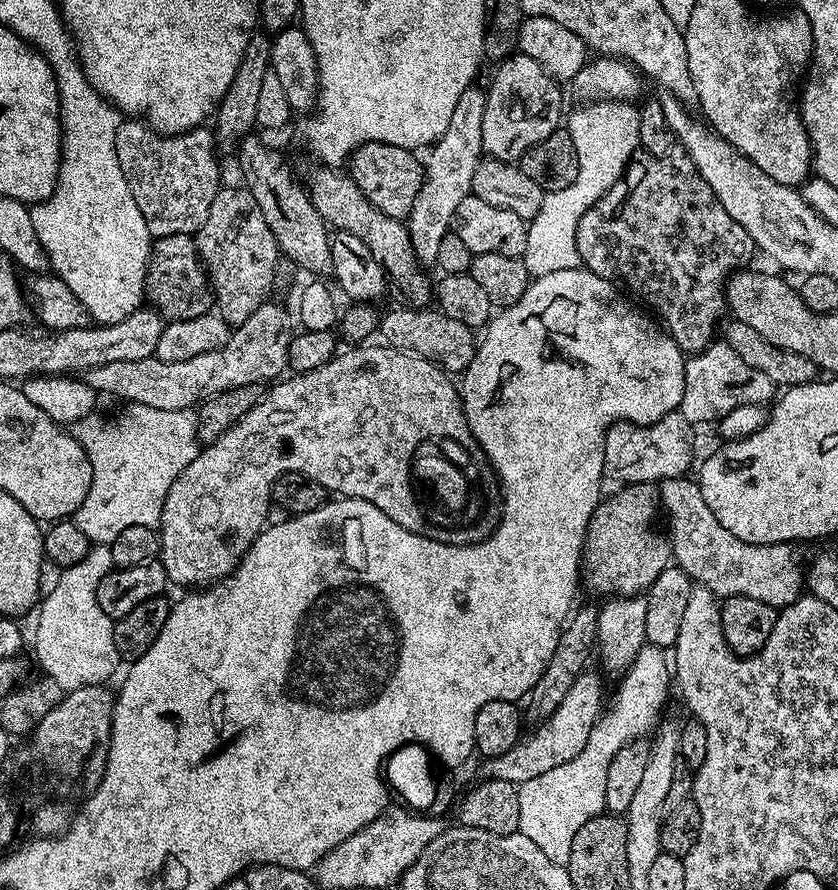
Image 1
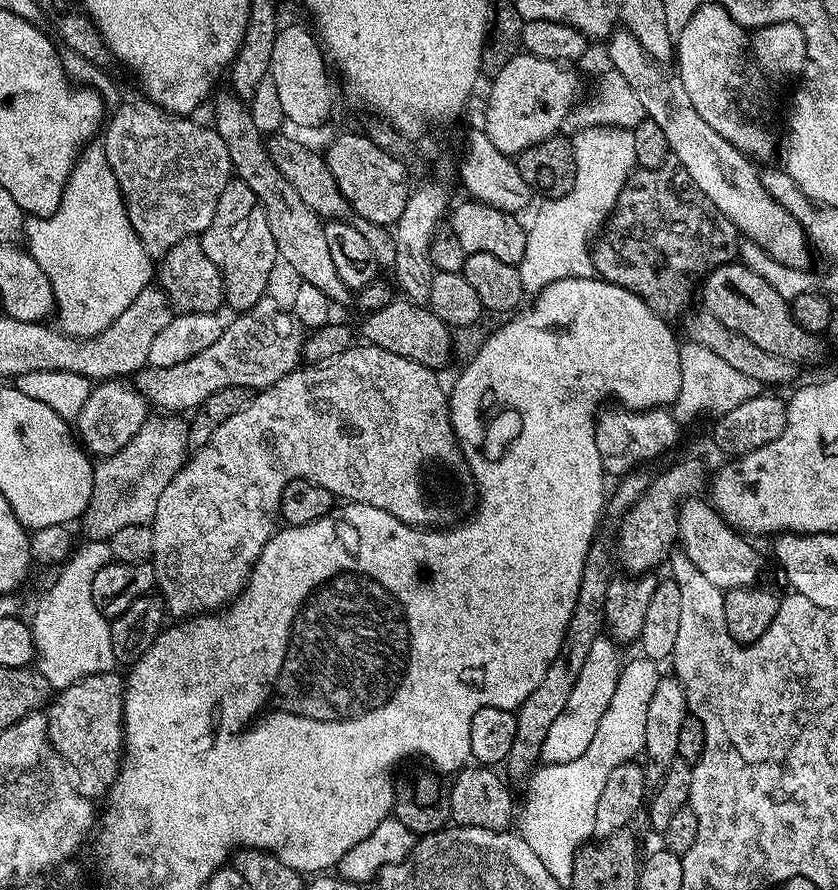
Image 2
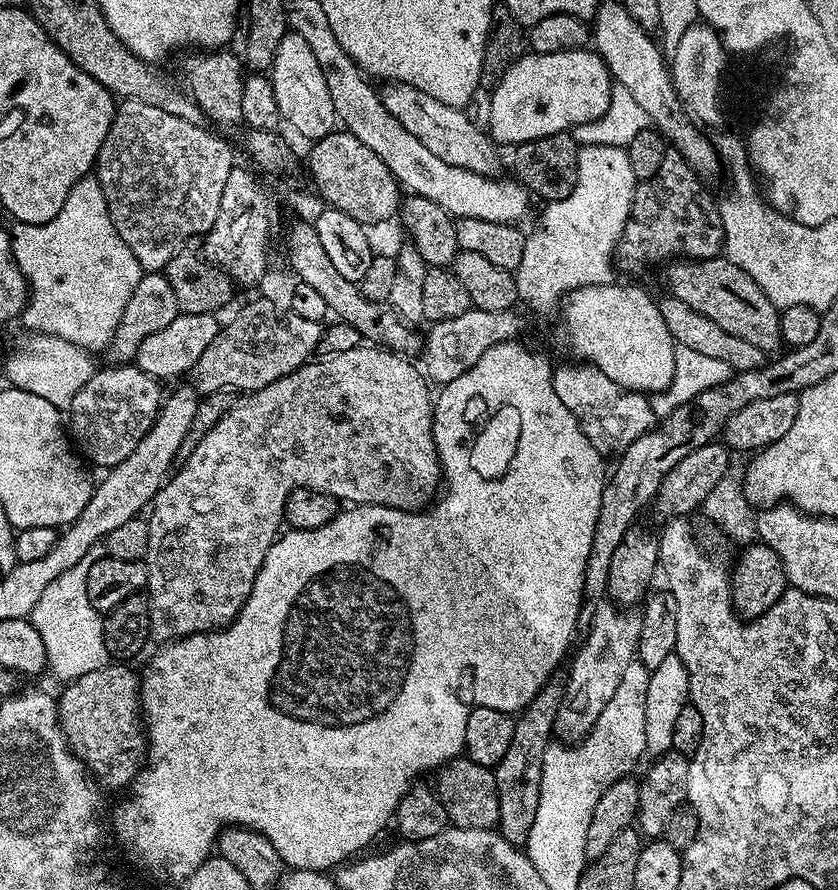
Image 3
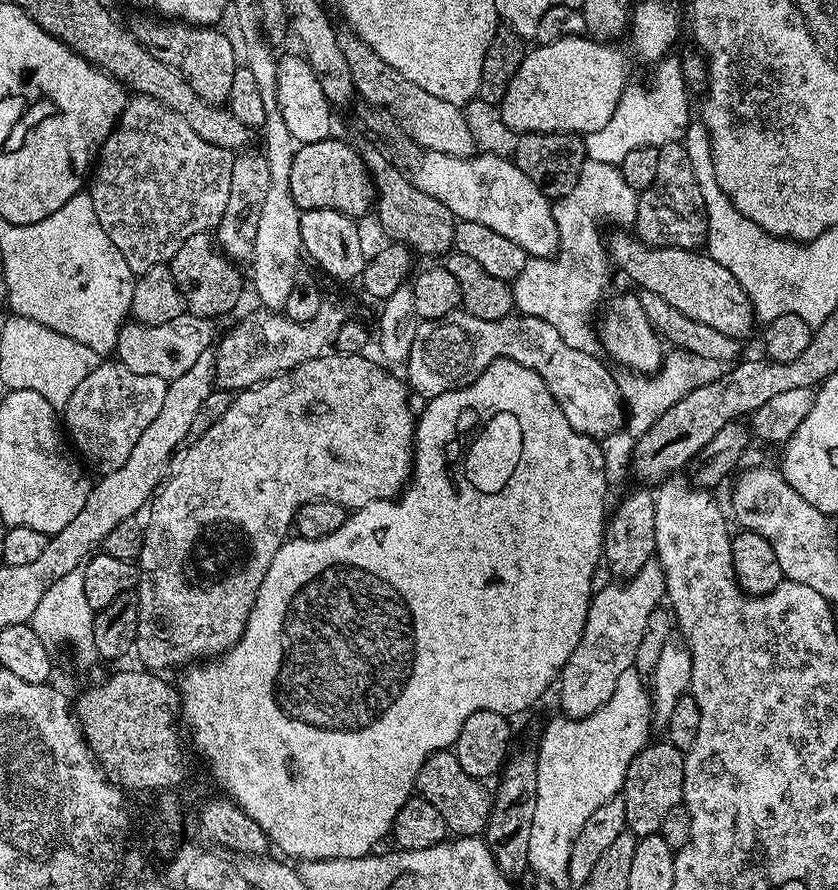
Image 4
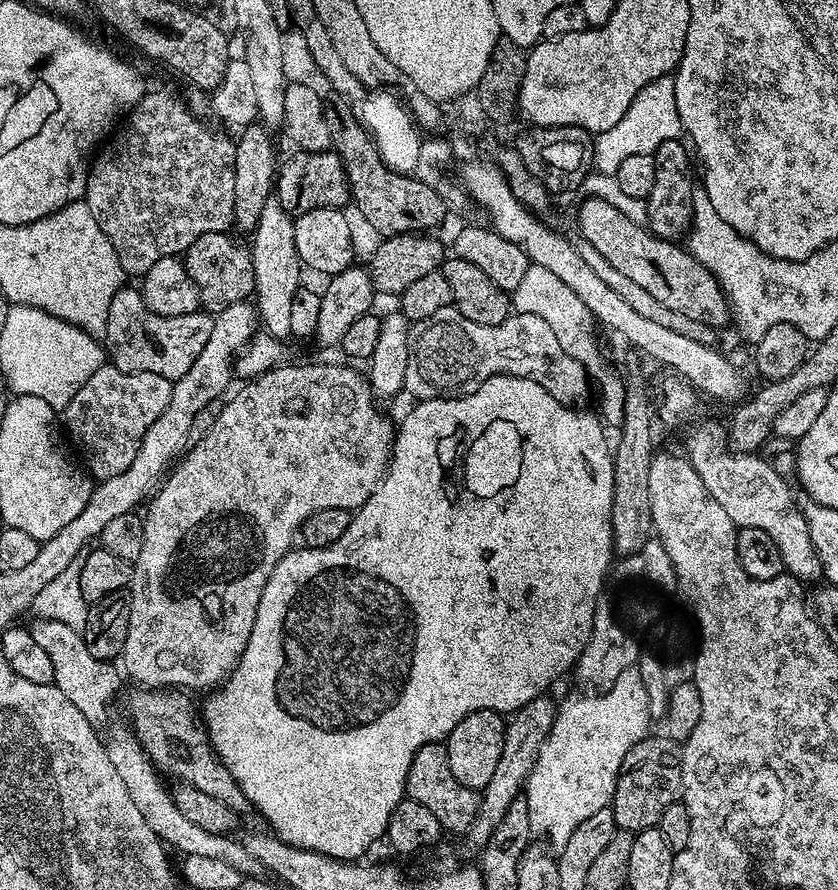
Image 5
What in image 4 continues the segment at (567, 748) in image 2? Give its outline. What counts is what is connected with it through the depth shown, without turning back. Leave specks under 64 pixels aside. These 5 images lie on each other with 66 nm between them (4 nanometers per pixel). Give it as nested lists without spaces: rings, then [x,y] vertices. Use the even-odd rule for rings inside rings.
[[[650,559],[638,574],[621,579],[616,584],[608,584],[604,589],[593,591],[592,601],[588,607],[586,626],[582,630],[582,638],[578,646],[574,646],[574,654],[566,662],[558,677],[560,684],[559,711],[569,718],[583,718],[594,714],[614,694],[614,686],[618,686],[618,678],[623,672],[636,663],[638,646],[642,646],[642,634],[646,634],[646,622],[656,608],[661,607],[666,596],[666,578],[662,566]]]

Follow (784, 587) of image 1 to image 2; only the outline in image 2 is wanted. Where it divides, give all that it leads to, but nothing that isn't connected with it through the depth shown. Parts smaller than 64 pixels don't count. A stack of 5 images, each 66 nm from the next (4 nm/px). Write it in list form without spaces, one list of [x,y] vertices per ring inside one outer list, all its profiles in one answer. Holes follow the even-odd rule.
[[[689,498],[680,505],[678,544],[682,554],[690,558],[690,562],[694,562],[694,566],[722,590],[755,585],[760,576],[761,553],[756,552],[750,539],[729,524],[707,499],[700,499],[704,498]]]

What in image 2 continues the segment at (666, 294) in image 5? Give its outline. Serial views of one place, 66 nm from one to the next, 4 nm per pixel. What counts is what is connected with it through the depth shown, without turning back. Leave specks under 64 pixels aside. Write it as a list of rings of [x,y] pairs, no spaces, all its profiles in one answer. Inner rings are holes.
[[[733,262],[713,268],[703,280],[704,285],[698,288],[699,299],[700,296],[704,299],[703,311],[714,314],[714,318],[730,326],[730,330],[750,338],[754,346],[793,362],[812,360],[819,354],[821,337],[815,332],[802,330],[802,326],[794,322],[789,301],[784,300],[762,274],[750,270],[743,262]]]

